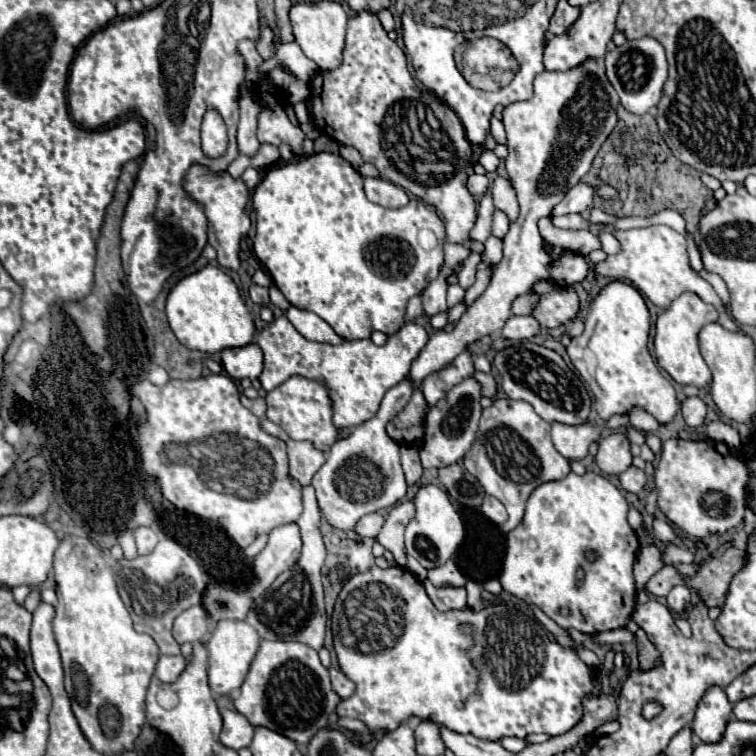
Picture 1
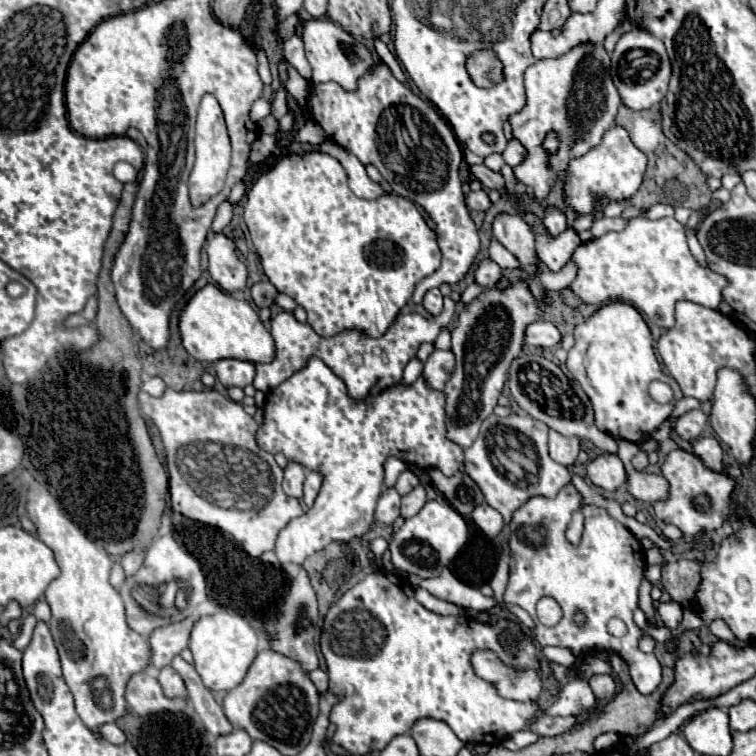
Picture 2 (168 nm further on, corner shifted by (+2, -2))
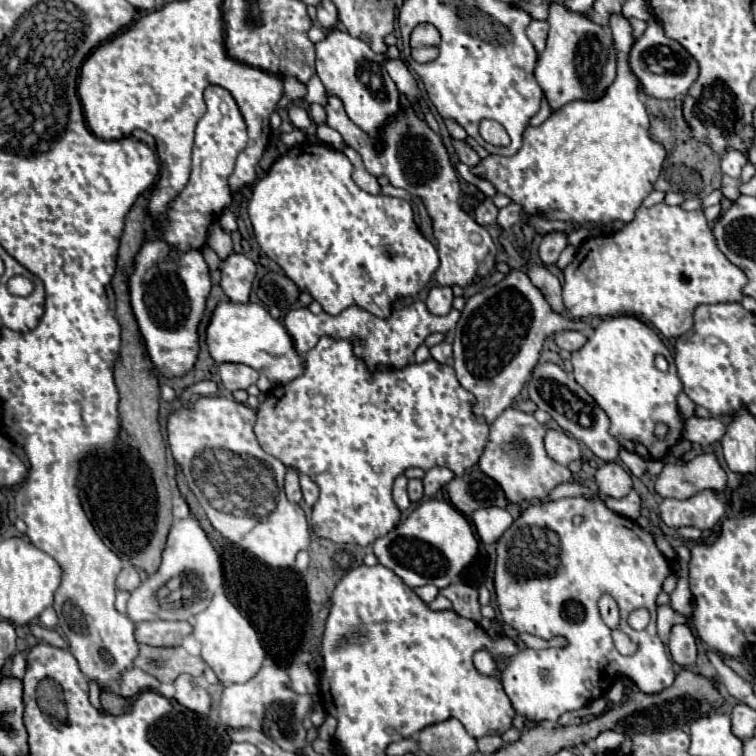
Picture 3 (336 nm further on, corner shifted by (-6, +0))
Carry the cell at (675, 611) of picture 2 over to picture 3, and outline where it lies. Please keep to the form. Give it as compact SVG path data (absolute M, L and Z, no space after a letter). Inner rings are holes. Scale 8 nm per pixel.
M673 626L669 652L671 652L673 660L683 668L689 668L689 666L695 664L697 642L695 642L693 632L687 626Z

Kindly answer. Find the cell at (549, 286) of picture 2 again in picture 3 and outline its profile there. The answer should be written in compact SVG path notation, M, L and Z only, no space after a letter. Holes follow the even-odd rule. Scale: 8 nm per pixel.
M527 264L527 268L529 268L529 280L539 288L539 292L543 294L543 298L553 308L553 312L565 314L565 306L563 306L563 298L561 298L561 284L559 284L557 276L553 276L541 264L537 264L537 266Z

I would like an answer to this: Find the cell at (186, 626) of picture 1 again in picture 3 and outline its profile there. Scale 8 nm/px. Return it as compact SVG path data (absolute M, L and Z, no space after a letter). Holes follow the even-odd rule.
M151 620L135 624L135 638L141 644L149 646L179 646L185 636L191 634L189 622L169 622L169 620Z

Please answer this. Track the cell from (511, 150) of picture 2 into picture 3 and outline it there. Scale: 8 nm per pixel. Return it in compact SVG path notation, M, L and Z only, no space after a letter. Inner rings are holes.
M611 14L611 18L609 18L609 28L611 28L611 32L613 32L613 42L615 42L615 48L617 48L617 76L615 76L613 84L605 90L605 96L601 96L601 98L597 98L597 100L575 100L575 102L569 102L569 104L561 106L559 110L553 110L551 116L549 116L541 126L529 126L529 128L525 130L525 134L523 134L523 146L519 148L519 152L517 152L515 156L497 156L497 154L489 154L487 158L481 158L481 162L479 162L475 168L471 168L471 172L473 172L475 176L479 176L479 178L491 182L491 184L497 188L499 194L505 194L505 196L511 198L511 202L519 204L525 216L543 216L545 220L563 220L563 222L571 222L573 228L581 228L581 226L587 224L587 222L593 222L593 224L601 222L603 226L611 226L611 230L617 232L617 230L613 228L613 222L615 222L615 220L621 220L623 224L629 224L629 222L633 220L637 208L641 206L641 202L643 202L643 200L647 198L647 194L653 190L655 180L659 178L661 164L663 164L667 152L665 152L663 144L655 142L655 140L649 136L651 124L649 124L649 114L647 114L647 108L645 108L645 102L643 102L641 82L637 80L637 76L633 74L633 70L631 70L631 66L629 66L629 50L631 50L631 46L635 44L633 28L631 28L629 20L627 20L623 14Z

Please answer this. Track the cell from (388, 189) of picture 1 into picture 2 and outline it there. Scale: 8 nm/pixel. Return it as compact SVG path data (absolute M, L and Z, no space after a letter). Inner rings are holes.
M325 140L321 144L321 152L337 158L343 164L343 168L349 174L349 188L353 190L355 196L367 198L367 200L375 200L375 198L381 198L385 194L383 188L367 176L365 166L353 154L349 154L345 148L337 146L333 140Z

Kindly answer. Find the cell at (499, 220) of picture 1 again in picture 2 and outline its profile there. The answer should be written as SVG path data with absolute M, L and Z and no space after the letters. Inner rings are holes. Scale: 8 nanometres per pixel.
M491 238L489 256L503 268L503 274L513 280L513 286L507 290L487 288L459 314L459 324L451 332L457 366L443 390L447 414L445 434L463 450L473 444L479 434L481 422L493 412L501 388L505 384L509 364L521 352L525 326L541 318L537 300L533 298L527 282L521 280L523 270L517 258L513 258L513 254L509 254L509 250L505 250L505 246L497 242L497 238Z

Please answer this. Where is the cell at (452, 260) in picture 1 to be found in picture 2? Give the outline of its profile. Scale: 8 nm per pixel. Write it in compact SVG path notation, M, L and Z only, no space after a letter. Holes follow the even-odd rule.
M433 288L433 290L429 290L429 292L425 294L423 306L425 306L425 310L427 310L429 314L433 314L433 316L441 314L441 310L443 310L443 296L441 296L439 288Z

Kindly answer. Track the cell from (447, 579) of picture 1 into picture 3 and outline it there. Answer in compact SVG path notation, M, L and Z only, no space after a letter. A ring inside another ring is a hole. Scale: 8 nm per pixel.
M453 582L447 588L443 588L441 594L451 600L453 610L459 616L469 618L473 622L481 622L481 612L479 612L479 602L477 602L477 590L475 588L467 586L463 582Z

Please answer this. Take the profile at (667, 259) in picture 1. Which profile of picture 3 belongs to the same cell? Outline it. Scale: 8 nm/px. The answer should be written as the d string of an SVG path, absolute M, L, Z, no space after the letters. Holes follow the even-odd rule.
M659 202L651 208L639 208L635 220L619 232L587 238L575 252L573 262L565 268L563 302L571 318L585 316L635 316L651 322L663 336L679 338L693 328L693 312L699 304L741 302L745 272L731 264L717 248L713 230L703 210L687 212L681 206Z

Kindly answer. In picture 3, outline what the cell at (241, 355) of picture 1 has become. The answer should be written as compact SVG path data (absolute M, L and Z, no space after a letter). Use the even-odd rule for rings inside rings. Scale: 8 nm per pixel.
M221 364L219 376L223 386L229 392L235 392L235 390L247 390L251 384L255 384L259 378L259 372L245 364Z

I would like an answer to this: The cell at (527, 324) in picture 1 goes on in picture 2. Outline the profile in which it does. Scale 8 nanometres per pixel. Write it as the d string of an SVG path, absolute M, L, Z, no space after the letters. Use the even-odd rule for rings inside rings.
M533 322L525 330L525 344L539 346L539 348L551 348L561 342L561 332L551 322Z

